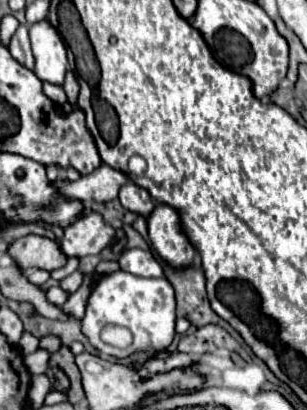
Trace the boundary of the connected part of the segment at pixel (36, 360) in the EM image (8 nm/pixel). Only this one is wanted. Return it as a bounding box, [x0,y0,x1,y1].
[22,349,50,375]

